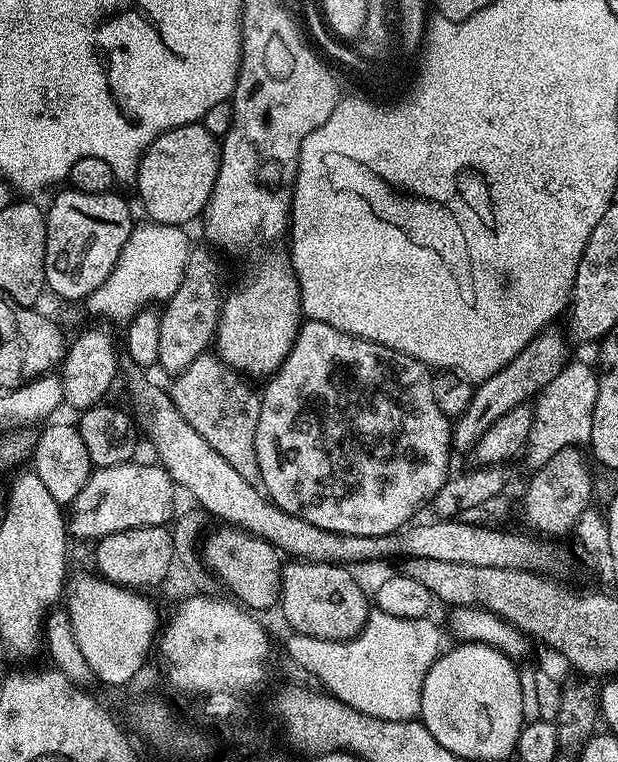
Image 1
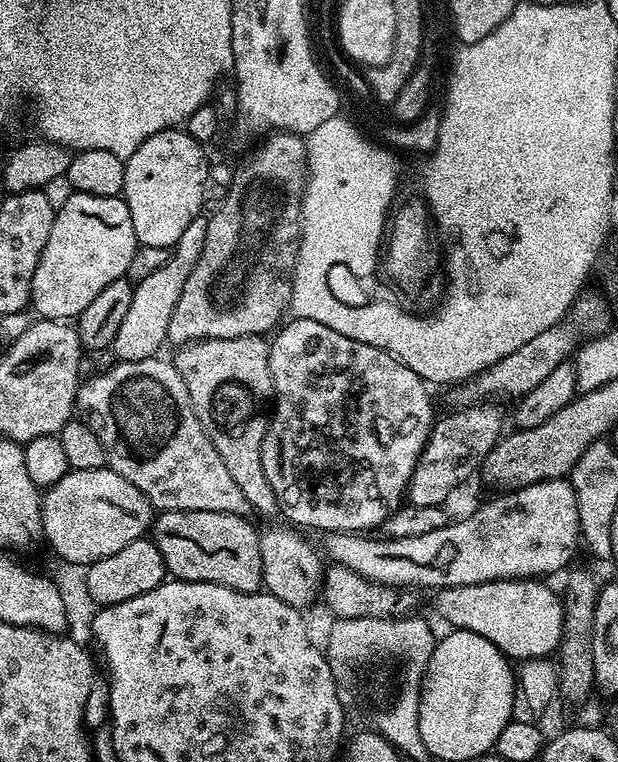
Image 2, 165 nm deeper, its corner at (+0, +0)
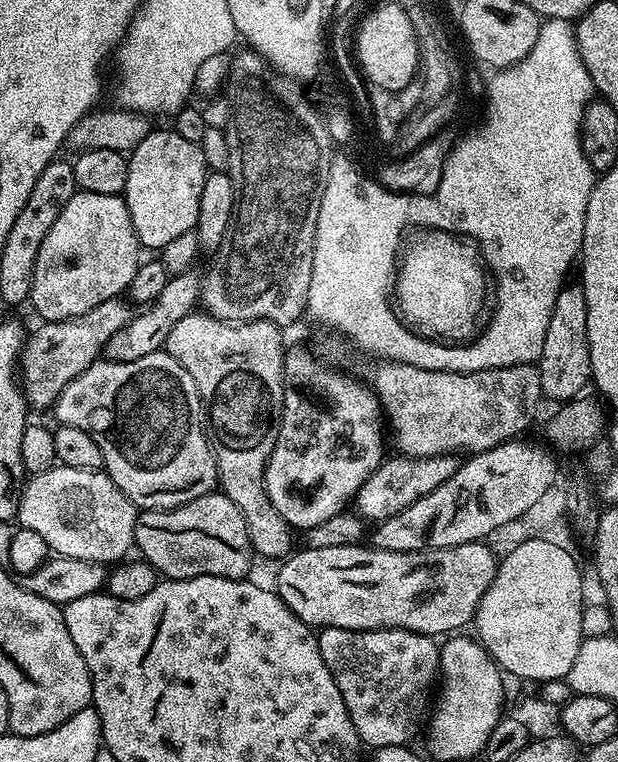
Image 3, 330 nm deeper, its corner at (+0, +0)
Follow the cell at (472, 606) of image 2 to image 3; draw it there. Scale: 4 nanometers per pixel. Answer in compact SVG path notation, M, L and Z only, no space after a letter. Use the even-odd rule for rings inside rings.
M532 539L501 557L495 577L476 607L474 629L477 639L505 673L542 682L567 677L584 639L584 586L574 556L545 540Z

